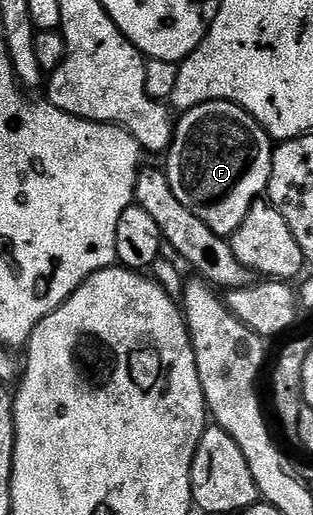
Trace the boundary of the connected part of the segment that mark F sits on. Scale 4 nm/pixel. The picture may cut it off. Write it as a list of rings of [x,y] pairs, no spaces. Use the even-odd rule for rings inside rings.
[[[228,100],[205,102],[193,106],[178,117],[175,137],[165,153],[167,181],[173,194],[177,194],[177,202],[181,202],[185,210],[197,214],[197,218],[201,218],[201,222],[205,222],[205,226],[209,226],[213,234],[230,238],[237,226],[245,222],[245,214],[249,214],[255,201],[267,191],[271,177],[272,151],[271,137],[244,108]]]

